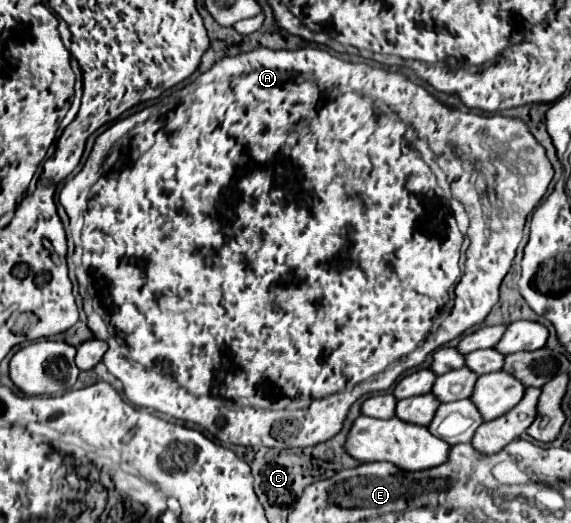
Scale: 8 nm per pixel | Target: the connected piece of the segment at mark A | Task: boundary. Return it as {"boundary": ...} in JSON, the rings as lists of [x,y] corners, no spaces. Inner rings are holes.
{"boundary":[[[255,48],[237,56],[225,56],[207,72],[203,72],[195,82],[175,92],[171,96],[171,102],[173,104],[153,104],[149,108],[143,108],[107,128],[99,136],[99,140],[95,140],[95,146],[85,166],[81,168],[83,174],[75,174],[61,188],[59,202],[69,214],[71,236],[77,238],[75,270],[81,284],[79,294],[83,296],[83,308],[89,308],[89,316],[95,314],[101,322],[101,330],[93,330],[93,336],[105,338],[105,342],[109,344],[109,350],[103,356],[107,370],[121,380],[123,392],[131,404],[153,408],[183,422],[193,422],[213,434],[221,444],[269,446],[283,450],[327,442],[331,436],[343,430],[349,408],[361,396],[387,390],[395,384],[395,380],[383,378],[383,372],[389,366],[395,366],[395,362],[399,362],[401,376],[407,368],[413,368],[405,366],[403,358],[417,350],[419,344],[421,356],[427,358],[431,352],[435,352],[435,348],[451,342],[471,326],[481,324],[499,300],[499,286],[513,264],[524,234],[525,218],[543,198],[553,178],[553,166],[545,156],[545,148],[535,140],[535,136],[531,136],[523,120],[507,116],[489,118],[447,106],[437,100],[424,84],[417,84],[403,72],[369,66],[367,62],[351,64],[330,53],[327,48]],[[365,96],[373,100],[373,118],[365,114],[361,116],[361,110],[365,108]],[[419,147],[428,147],[435,152],[437,164],[447,174],[453,198],[461,200],[471,218],[471,226],[467,230],[469,248],[465,252],[465,268],[459,266],[463,234],[459,232],[449,200],[443,196],[435,174],[421,160],[417,152]],[[435,328],[437,344],[429,346],[427,340]]]}

